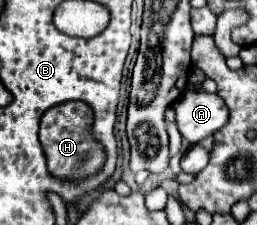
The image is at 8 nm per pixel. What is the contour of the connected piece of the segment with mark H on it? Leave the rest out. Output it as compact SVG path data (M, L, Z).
M62 102L48 109L40 120L40 142L48 158L48 170L60 178L84 178L94 174L104 164L104 150L90 134L92 122L84 118L93 116L93 110L84 102Z

